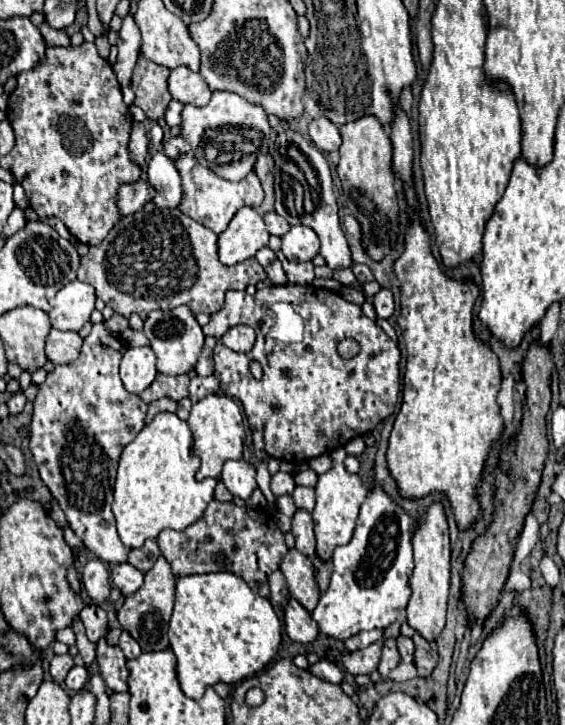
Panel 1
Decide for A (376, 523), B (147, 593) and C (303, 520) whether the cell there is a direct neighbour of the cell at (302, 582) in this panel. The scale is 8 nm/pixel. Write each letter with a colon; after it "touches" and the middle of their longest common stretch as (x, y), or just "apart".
A: touches (317, 604)
B: apart
C: touches (304, 554)

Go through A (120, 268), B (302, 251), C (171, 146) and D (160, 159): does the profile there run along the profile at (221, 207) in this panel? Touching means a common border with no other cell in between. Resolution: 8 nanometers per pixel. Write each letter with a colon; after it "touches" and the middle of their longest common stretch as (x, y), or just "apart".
A: touches (197, 222)
B: apart
C: touches (182, 153)
D: touches (180, 182)

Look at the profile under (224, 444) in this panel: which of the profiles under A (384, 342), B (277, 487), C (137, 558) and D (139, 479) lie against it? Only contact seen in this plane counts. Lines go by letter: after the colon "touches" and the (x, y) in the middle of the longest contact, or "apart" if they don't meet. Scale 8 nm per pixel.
A: touches (237, 402)
B: apart
C: apart
D: touches (198, 456)

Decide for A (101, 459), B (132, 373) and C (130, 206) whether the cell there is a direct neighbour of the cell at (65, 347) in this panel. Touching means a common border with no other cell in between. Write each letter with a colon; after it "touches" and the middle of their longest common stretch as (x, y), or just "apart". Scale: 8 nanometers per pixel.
A: touches (75, 358)
B: apart
C: apart

